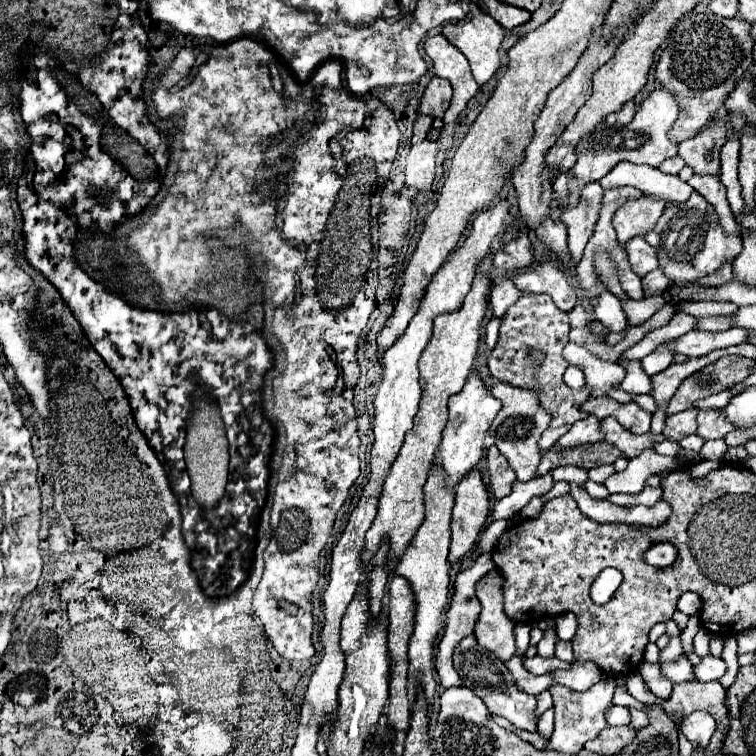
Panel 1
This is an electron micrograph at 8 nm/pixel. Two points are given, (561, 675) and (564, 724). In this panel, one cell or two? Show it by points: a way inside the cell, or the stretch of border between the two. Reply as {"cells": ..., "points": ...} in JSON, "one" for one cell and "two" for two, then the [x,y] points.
{"cells":"two","points":[[556,684],[566,686],[577,692],[586,692],[597,682],[600,682],[604,675]]}

